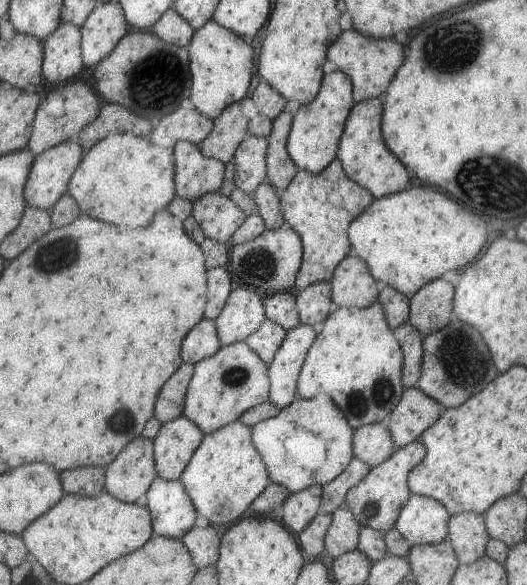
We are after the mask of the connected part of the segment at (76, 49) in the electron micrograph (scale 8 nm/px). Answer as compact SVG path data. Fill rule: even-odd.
M62 22L44 41L41 75L56 85L64 83L83 67L81 60L81 29Z

